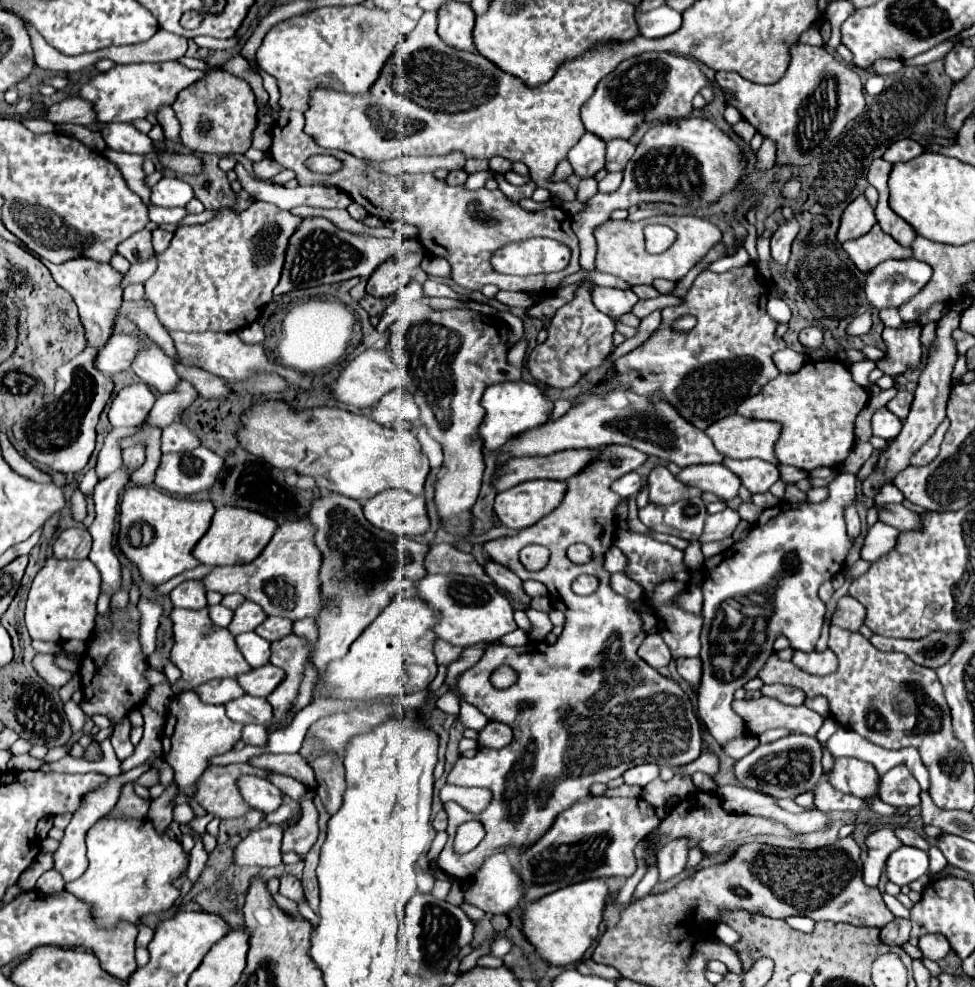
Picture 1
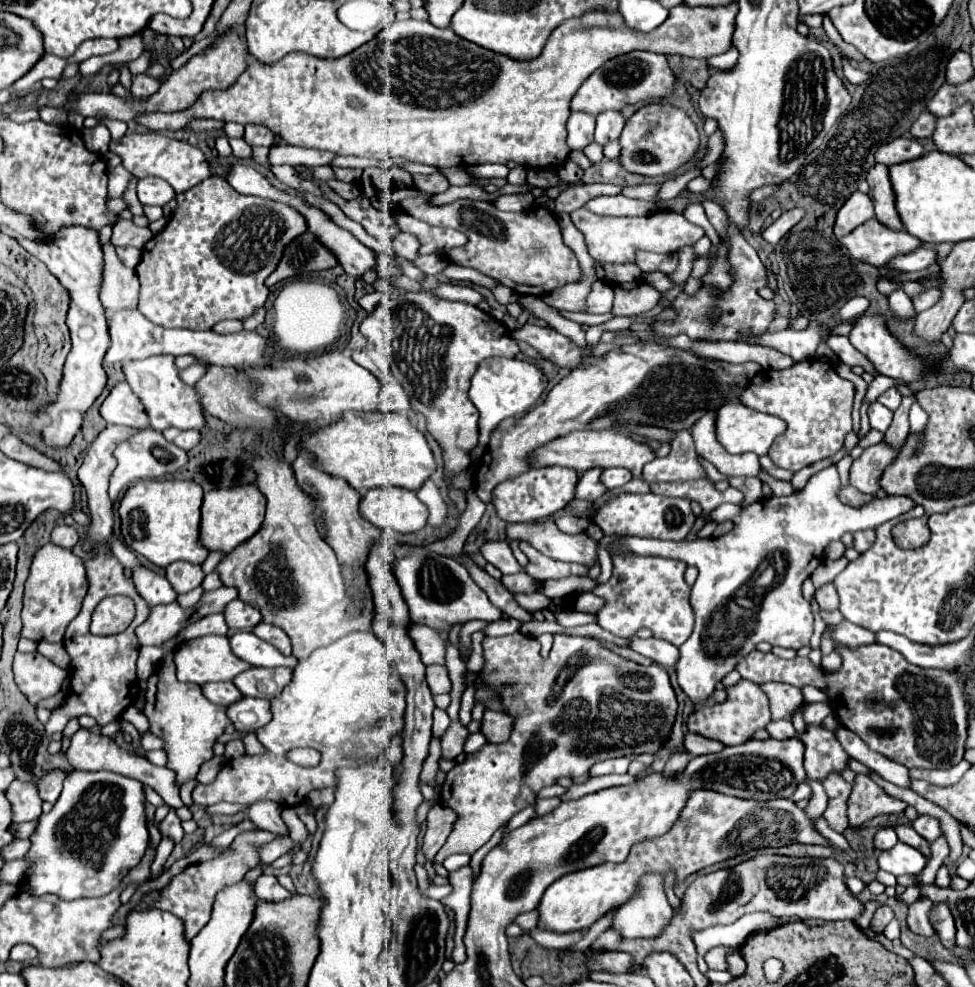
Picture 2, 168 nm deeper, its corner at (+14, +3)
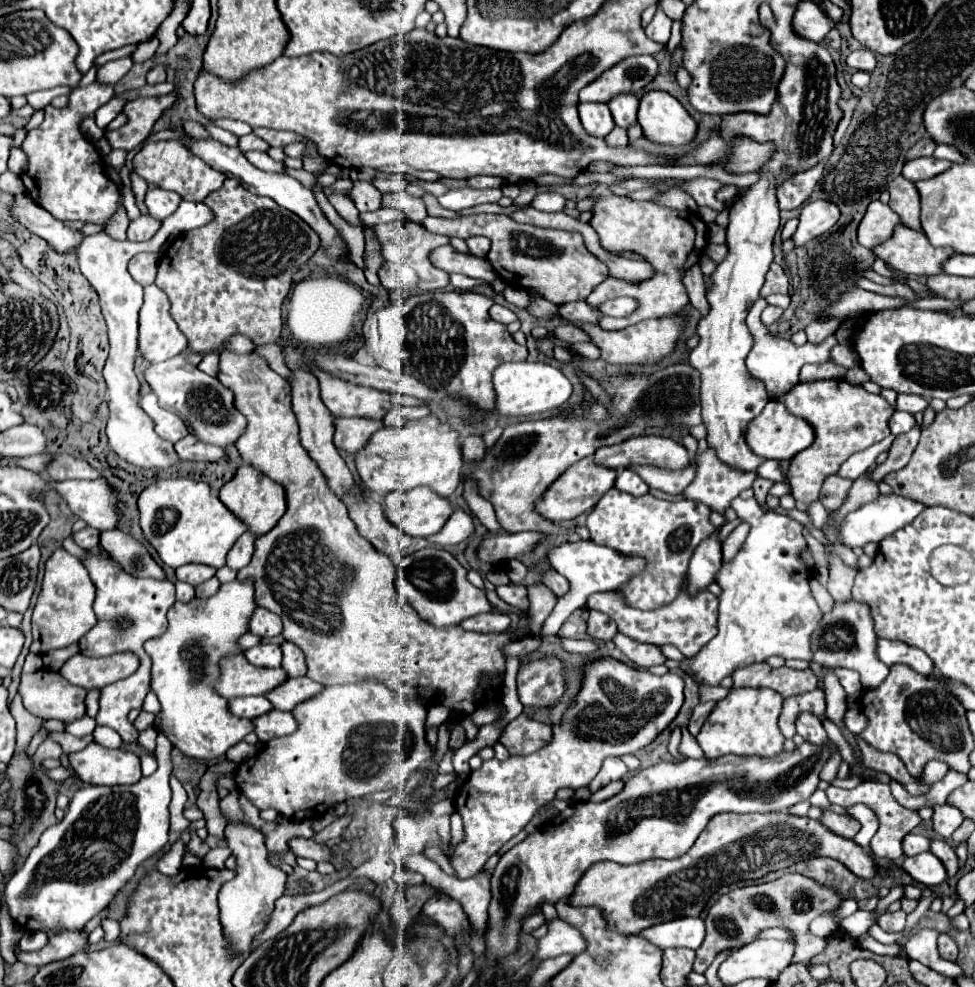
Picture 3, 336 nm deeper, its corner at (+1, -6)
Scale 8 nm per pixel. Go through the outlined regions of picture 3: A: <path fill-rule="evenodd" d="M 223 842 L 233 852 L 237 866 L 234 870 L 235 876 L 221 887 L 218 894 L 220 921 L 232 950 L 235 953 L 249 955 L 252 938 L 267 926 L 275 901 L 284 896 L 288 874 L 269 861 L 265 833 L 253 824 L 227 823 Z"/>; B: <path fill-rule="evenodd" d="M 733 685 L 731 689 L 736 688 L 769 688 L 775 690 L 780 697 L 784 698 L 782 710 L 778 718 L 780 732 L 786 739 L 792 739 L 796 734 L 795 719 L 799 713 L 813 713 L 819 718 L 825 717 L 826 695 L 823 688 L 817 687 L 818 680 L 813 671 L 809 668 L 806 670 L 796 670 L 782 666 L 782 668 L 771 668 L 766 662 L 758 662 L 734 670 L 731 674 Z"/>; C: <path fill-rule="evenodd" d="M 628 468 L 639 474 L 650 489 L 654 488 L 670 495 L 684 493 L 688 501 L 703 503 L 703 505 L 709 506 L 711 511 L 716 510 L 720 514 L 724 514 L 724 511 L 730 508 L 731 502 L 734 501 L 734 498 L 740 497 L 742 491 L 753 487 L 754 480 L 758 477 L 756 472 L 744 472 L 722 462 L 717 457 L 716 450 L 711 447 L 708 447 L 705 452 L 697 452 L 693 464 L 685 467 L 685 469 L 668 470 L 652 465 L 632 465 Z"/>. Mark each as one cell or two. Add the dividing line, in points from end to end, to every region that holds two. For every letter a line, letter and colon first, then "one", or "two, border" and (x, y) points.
A: one
B: two, border (816, 687), (810, 691), (784, 699)
C: two, border (693, 464), (695, 465), (695, 475), (686, 486), (684, 492)

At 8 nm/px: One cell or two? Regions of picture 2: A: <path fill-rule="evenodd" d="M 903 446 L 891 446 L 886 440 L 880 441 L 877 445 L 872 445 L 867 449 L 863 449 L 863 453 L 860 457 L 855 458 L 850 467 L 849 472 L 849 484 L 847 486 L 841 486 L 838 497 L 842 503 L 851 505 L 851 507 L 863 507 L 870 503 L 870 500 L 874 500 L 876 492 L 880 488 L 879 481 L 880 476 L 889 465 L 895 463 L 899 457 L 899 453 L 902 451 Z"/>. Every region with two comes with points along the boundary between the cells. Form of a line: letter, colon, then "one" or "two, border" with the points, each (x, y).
A: two, border (849, 484), (862, 492), (874, 496)

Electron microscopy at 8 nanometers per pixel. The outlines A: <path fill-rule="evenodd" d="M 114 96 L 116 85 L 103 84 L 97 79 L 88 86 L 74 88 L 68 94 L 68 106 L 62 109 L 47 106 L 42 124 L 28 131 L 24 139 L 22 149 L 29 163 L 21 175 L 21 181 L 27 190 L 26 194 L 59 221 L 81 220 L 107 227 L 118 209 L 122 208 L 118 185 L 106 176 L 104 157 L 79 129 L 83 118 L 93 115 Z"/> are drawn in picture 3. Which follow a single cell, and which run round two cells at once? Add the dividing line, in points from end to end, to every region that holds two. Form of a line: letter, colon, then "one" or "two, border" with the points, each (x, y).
A: one

